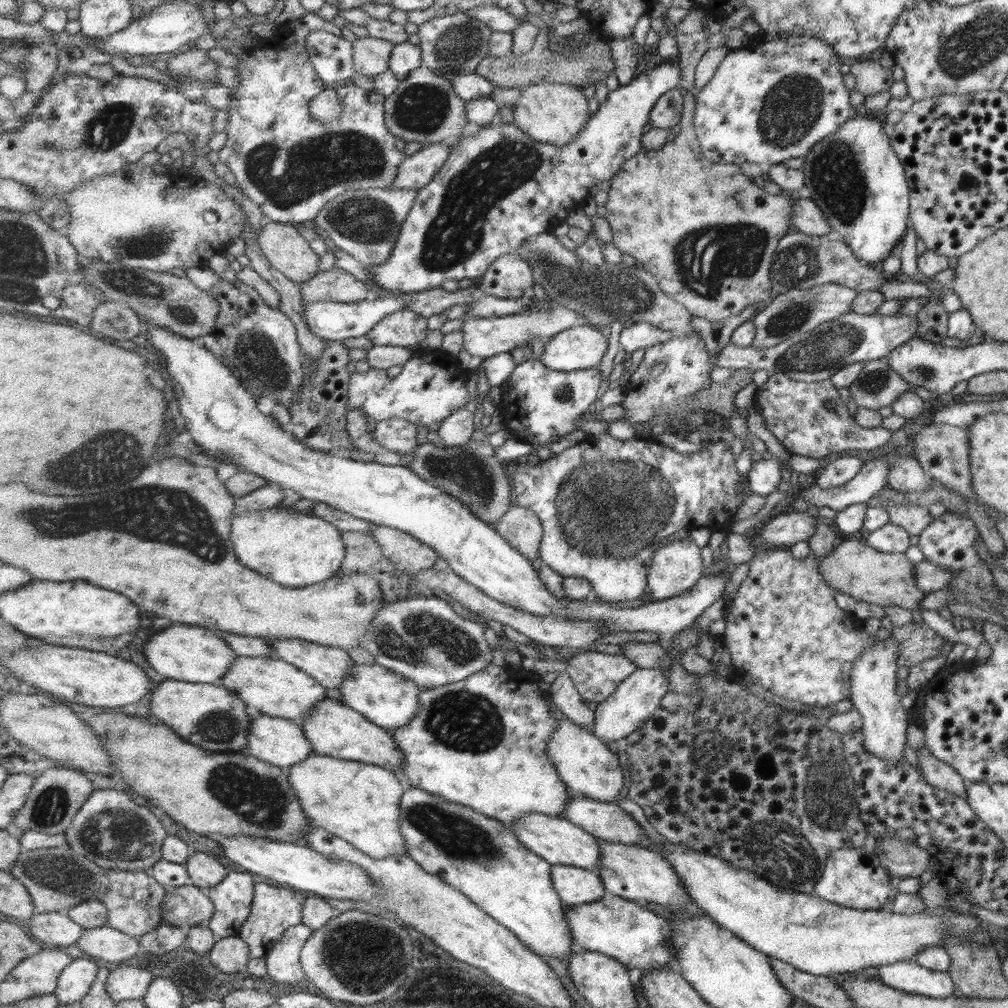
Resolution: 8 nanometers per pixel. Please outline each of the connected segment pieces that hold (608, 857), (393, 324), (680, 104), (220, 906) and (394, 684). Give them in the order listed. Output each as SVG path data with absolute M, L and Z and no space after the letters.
M600 841L602 846L602 859L600 868L600 877L606 890L611 891L615 896L631 899L632 901L655 902L655 904L662 904L667 906L679 898L688 896L692 900L692 896L686 891L686 886L680 877L680 874L675 870L670 860L667 860L661 853L651 851L651 848L643 847L641 845L628 845L627 843L612 843L609 841Z
M409 309L392 312L366 334L373 346L415 346L427 338L428 319Z
M679 84L679 87L659 98L658 104L650 114L649 123L653 128L670 129L680 124L684 113L684 96L681 94L681 87L682 85Z
M231 872L221 884L206 890L216 908L206 925L217 938L239 934L243 923L250 917L256 893L251 874Z
M357 663L343 681L340 694L343 704L359 711L371 722L383 728L396 729L410 723L422 707L421 690L418 683L386 666Z

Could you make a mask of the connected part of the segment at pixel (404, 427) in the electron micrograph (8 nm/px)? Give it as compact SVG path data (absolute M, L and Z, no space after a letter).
M403 418L378 422L373 432L374 438L381 446L401 454L416 451L420 445L417 434L419 434L417 425Z

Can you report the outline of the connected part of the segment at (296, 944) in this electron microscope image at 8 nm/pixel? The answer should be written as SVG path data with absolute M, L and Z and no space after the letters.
M299 924L297 926L291 926L283 933L281 940L270 953L265 956L267 974L270 978L275 978L277 982L306 982L306 971L302 968L300 956L303 947L306 942L310 940L310 936L314 933L314 930L306 924Z

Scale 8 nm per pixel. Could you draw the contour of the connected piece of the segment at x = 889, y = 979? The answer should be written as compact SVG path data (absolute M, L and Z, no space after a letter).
M913 958L879 966L875 970L879 981L889 988L937 1000L953 996L953 983L946 972L920 966Z

